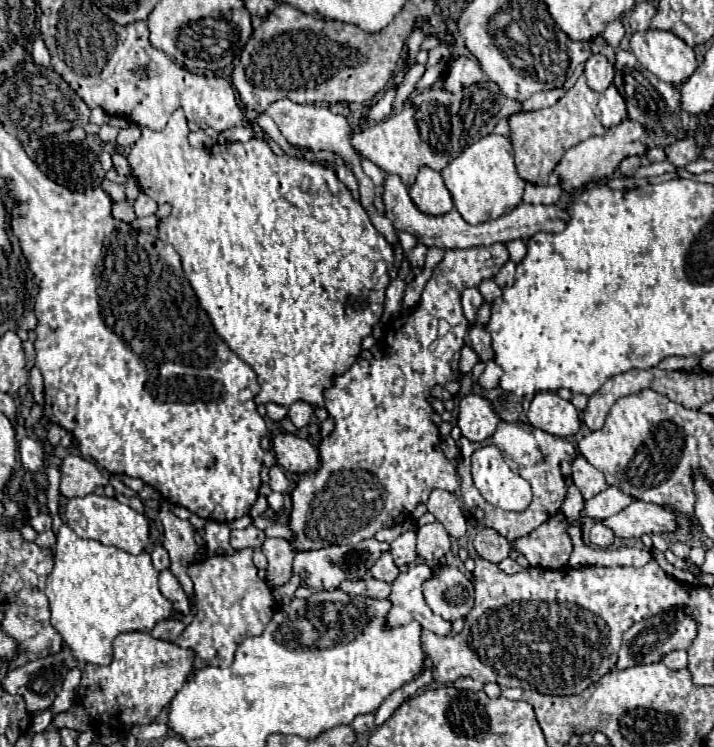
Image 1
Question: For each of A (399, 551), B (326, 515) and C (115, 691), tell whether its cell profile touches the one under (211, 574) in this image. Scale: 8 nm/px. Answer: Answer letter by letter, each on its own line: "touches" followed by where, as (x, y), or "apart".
A: apart
B: apart
C: touches (186, 648)

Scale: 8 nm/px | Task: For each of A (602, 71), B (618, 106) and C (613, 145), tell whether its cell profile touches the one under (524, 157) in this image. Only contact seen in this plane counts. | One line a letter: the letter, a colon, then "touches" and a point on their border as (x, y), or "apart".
A: touches (586, 82)
B: touches (600, 120)
C: touches (570, 148)

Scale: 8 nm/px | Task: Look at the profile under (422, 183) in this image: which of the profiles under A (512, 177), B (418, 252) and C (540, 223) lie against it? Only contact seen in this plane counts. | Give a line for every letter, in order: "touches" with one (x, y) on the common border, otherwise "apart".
A: touches (447, 188)
B: apart
C: touches (422, 210)

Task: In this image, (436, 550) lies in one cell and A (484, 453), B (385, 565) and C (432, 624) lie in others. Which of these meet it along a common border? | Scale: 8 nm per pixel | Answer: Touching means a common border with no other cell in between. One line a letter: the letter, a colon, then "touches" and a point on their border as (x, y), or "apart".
A: apart
B: apart
C: touches (426, 562)

